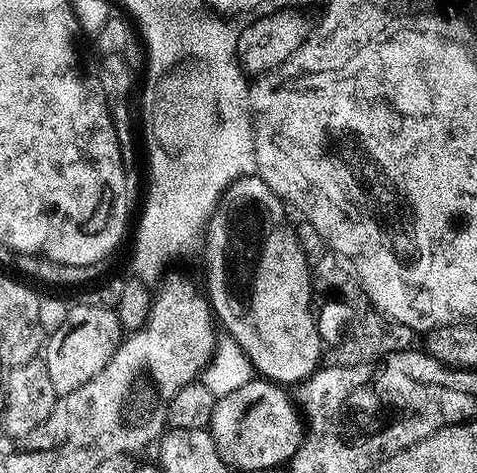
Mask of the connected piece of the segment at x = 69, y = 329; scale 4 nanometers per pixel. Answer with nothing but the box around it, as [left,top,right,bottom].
[41,304,125,396]

